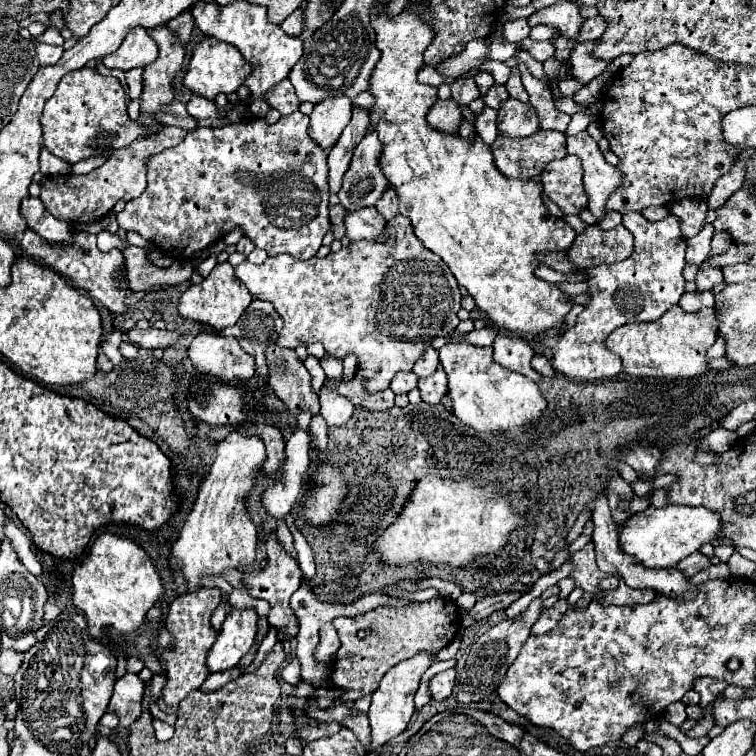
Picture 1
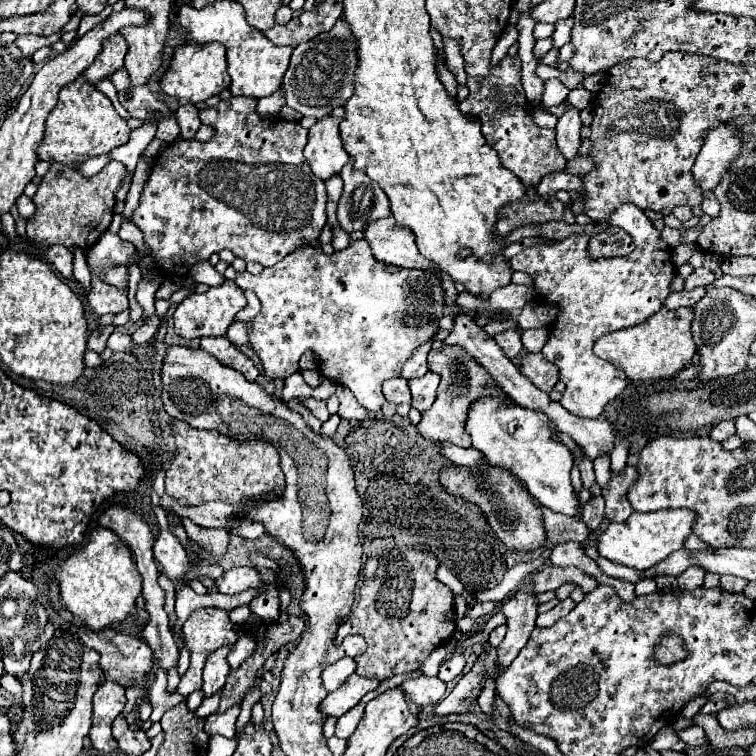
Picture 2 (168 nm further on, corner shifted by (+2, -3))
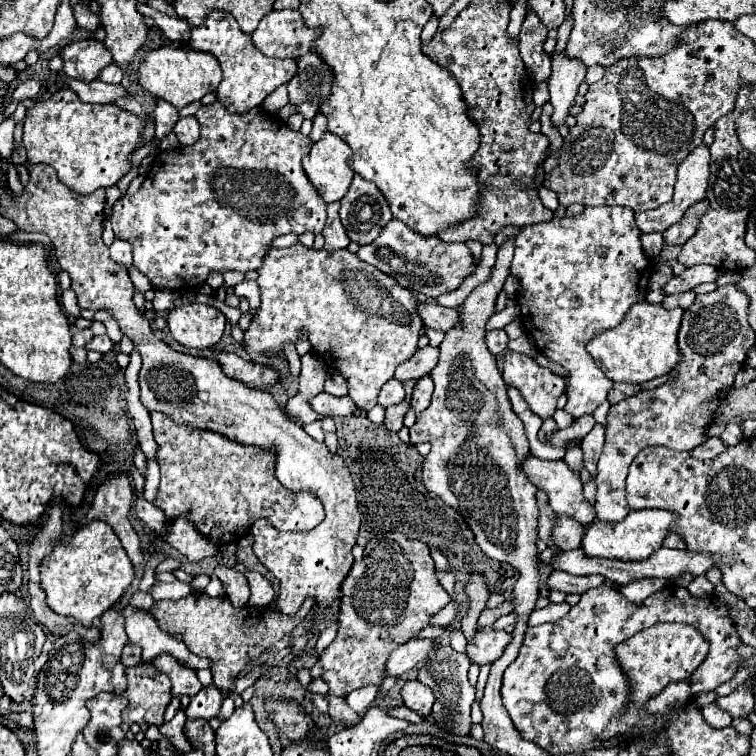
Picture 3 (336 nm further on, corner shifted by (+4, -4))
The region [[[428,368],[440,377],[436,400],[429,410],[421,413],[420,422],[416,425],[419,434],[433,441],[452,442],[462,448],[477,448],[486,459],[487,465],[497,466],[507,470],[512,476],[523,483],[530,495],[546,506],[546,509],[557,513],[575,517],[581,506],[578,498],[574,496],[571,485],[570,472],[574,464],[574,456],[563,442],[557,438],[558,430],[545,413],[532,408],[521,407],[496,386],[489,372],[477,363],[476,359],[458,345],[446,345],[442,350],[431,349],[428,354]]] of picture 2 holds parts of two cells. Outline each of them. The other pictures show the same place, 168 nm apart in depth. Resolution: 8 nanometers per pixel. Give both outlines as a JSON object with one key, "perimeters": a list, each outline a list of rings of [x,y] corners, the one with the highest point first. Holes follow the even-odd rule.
{"perimeters":[[[[446,345],[442,350],[431,349],[428,354],[428,368],[440,377],[436,400],[429,410],[421,413],[420,422],[416,425],[419,434],[433,441],[452,442],[462,448],[471,447],[470,436],[464,434],[467,411],[473,401],[482,395],[504,396],[504,392],[496,386],[489,372],[477,363],[476,359],[458,345]]],[[[482,395],[469,406],[464,434],[470,436],[471,447],[485,455],[487,465],[503,468],[516,476],[546,509],[575,517],[581,505],[573,494],[569,474],[574,456],[559,442],[558,430],[545,413],[521,407],[506,396]]]]}

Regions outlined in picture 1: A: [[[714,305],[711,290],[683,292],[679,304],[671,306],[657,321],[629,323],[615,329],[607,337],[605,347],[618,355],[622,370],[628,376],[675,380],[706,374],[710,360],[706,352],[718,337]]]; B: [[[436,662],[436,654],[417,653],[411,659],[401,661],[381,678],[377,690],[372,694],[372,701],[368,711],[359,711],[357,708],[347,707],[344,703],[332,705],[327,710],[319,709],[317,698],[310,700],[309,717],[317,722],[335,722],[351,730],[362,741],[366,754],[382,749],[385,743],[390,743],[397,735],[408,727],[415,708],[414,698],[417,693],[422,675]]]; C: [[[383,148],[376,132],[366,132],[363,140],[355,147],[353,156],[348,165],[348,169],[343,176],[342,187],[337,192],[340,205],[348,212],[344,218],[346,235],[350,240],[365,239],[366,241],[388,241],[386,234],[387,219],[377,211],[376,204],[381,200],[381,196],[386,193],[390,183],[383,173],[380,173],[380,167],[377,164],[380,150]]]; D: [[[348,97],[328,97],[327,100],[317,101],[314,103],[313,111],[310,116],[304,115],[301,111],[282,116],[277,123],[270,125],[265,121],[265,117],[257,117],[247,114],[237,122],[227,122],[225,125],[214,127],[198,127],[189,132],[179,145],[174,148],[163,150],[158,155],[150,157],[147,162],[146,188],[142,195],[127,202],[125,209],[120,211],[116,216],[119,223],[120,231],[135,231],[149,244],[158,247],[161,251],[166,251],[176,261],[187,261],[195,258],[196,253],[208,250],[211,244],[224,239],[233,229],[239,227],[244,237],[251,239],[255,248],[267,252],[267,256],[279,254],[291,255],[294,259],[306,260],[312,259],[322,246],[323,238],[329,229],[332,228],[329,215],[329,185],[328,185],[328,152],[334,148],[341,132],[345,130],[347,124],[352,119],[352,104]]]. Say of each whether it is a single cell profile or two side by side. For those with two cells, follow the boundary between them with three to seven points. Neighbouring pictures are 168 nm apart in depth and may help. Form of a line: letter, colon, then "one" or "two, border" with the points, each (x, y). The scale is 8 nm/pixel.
A: two, border (679, 304), (685, 311), (694, 311), (703, 307), (711, 308)
B: two, border (366, 711), (370, 733), (365, 747)
C: two, border (375, 207), (363, 207), (356, 211), (348, 212)
D: two, border (310, 116), (307, 135), (327, 152)

